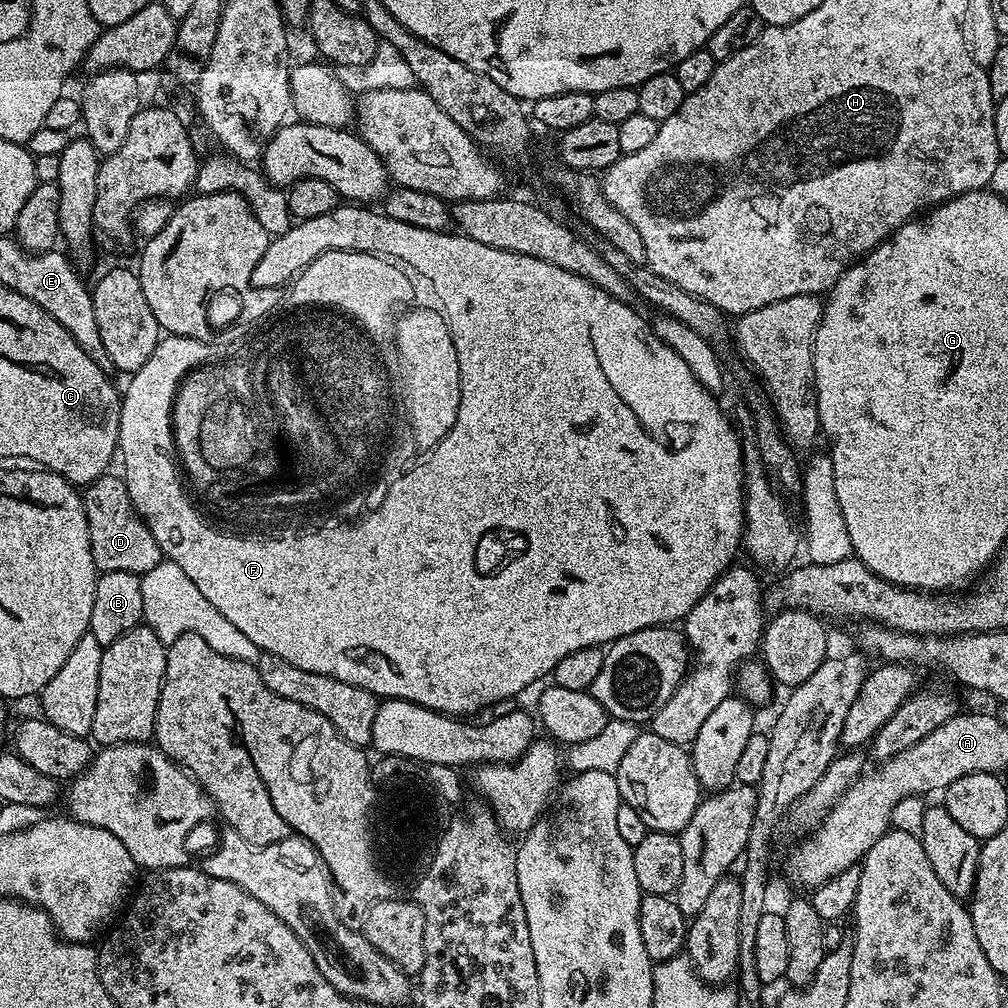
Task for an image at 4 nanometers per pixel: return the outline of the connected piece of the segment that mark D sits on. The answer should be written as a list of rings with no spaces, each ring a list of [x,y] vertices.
[[[112,475],[98,477],[82,492],[96,567],[100,572],[126,570],[137,574],[154,570],[154,566],[158,566],[162,559],[158,542],[154,542],[154,534],[150,534],[148,525],[136,513],[136,507],[130,502],[130,494],[123,479],[119,475]]]

